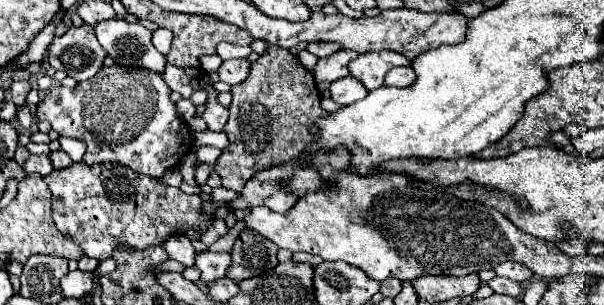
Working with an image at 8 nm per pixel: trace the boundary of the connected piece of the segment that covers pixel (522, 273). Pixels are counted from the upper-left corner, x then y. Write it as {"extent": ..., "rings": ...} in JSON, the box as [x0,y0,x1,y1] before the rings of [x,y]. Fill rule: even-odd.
{"extent":[496,261,532,283],"rings":[[[506,261],[506,263],[500,263],[496,269],[496,275],[502,275],[502,277],[508,277],[512,281],[518,281],[518,283],[524,283],[532,277],[532,271],[520,263],[514,263],[514,261]]]}

